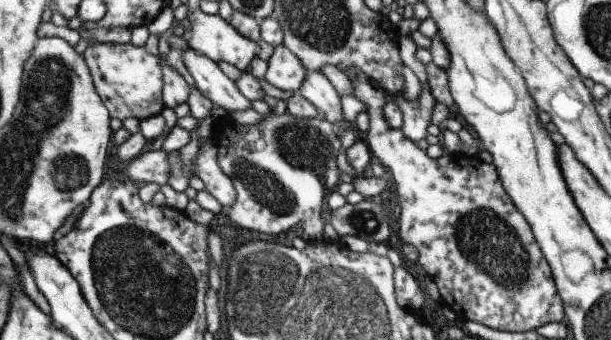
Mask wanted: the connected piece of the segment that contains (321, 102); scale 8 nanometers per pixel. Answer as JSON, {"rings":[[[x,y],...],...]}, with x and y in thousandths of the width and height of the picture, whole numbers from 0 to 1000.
{"rings":[[[501,203],[499,235],[486,274],[525,324],[532,338],[530,347],[543,368],[566,356],[558,326],[560,309],[553,274],[545,247],[522,206]]]}

